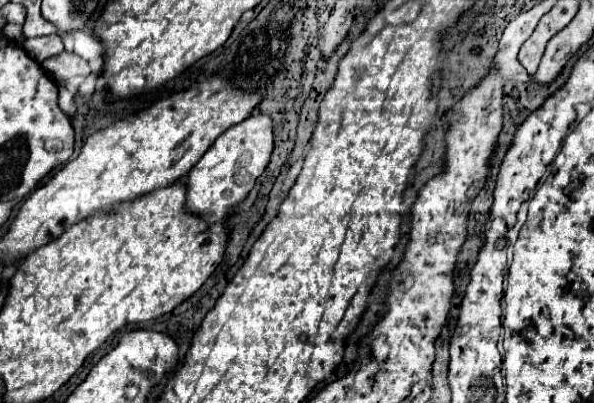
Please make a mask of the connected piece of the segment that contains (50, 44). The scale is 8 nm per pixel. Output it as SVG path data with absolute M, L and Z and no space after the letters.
M46 35L46 37L36 37L36 39L28 39L24 49L28 51L28 55L42 63L50 57L56 57L64 51L64 45L62 45L62 39L58 35Z

